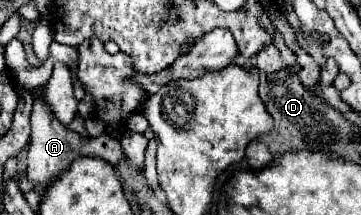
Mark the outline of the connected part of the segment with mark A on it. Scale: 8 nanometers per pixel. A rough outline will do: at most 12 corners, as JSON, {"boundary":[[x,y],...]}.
{"boundary":[[37,96],[27,180],[47,188],[79,156],[123,158],[117,138],[79,136]]}

